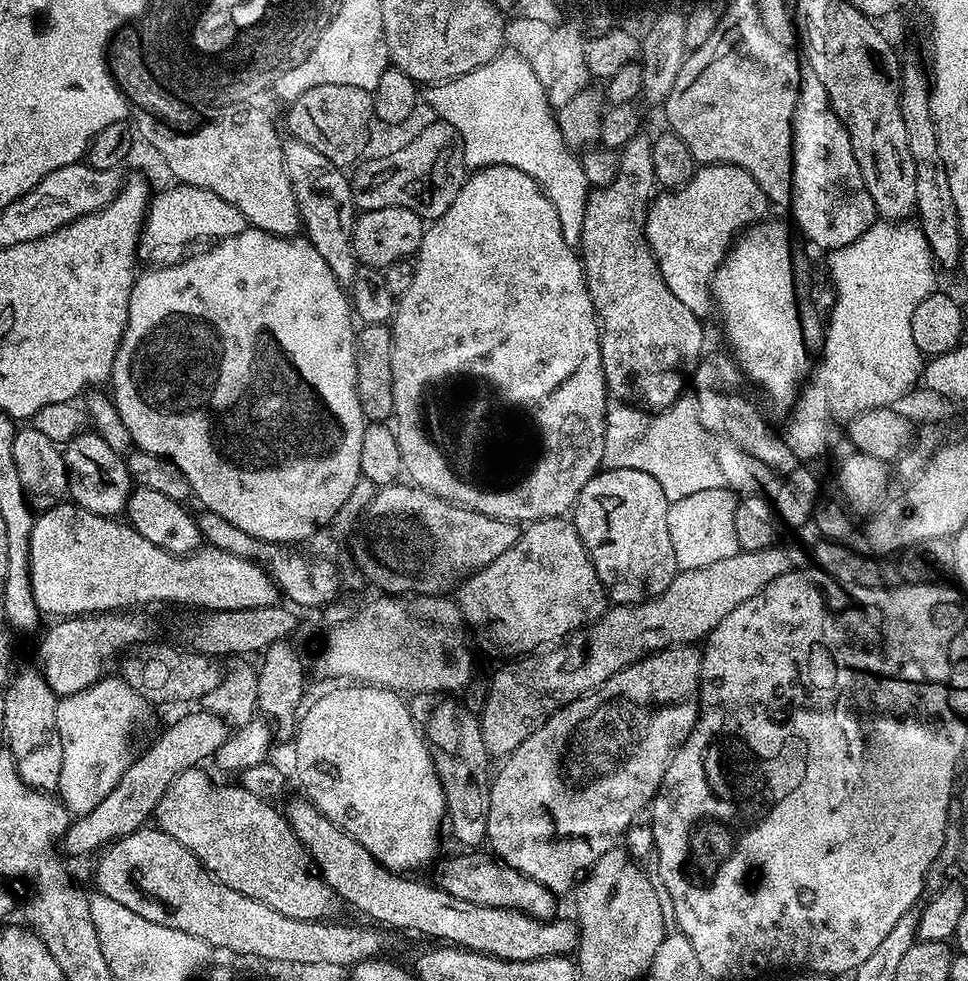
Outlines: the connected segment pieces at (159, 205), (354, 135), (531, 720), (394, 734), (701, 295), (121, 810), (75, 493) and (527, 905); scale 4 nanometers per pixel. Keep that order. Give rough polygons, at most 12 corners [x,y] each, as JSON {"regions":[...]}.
{"regions":[[[179,182],[151,197],[138,256],[176,264],[242,234],[242,210]],[[314,86],[287,135],[355,165],[374,125],[370,92]],[[796,544],[677,571],[559,646],[504,662],[478,716],[489,757],[663,648],[809,567]],[[336,686],[303,795],[378,863],[435,861],[444,791],[401,693]],[[705,164],[649,203],[674,298],[714,312],[712,275],[769,215],[750,173]],[[188,712],[131,761],[66,854],[95,853],[145,827],[174,778],[228,741],[218,714]],[[94,430],[63,445],[71,503],[119,517],[128,461]],[[480,850],[441,859],[439,887],[474,906],[557,915],[557,893]]]}

